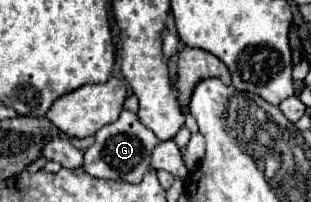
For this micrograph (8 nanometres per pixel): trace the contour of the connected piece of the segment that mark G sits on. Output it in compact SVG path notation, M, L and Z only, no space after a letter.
M123 110L115 122L103 126L95 134L95 144L85 150L83 170L93 178L115 178L115 180L137 184L143 178L143 174L149 170L155 142L159 140L155 140L155 134L137 120L135 112Z

